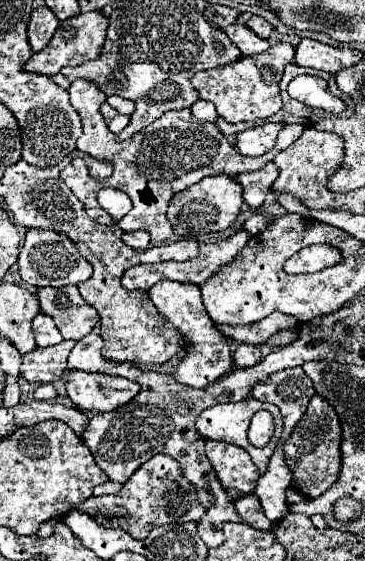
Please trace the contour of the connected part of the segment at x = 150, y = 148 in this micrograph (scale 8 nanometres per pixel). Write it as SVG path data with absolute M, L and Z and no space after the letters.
M84 79L74 81L68 89L68 93L70 93L70 103L78 111L82 127L84 127L84 133L78 139L78 149L86 151L90 157L94 157L98 161L112 163L112 175L104 181L96 181L88 173L86 163L76 159L62 171L64 183L82 201L86 213L100 225L112 225L114 221L98 205L98 201L96 201L98 191L106 189L106 187L124 191L130 197L134 207L128 215L124 215L118 221L118 227L122 231L144 229L152 235L152 243L162 243L172 235L172 225L166 219L166 209L168 209L170 199L176 193L188 189L190 185L202 181L208 175L220 175L220 173L236 175L236 173L248 173L248 171L262 169L280 151L290 147L304 131L304 125L284 125L272 151L268 151L260 157L244 157L228 143L228 139L220 133L216 123L198 121L190 109L180 109L180 111L164 113L152 125L134 133L130 139L118 143L114 133L108 129L104 117L100 115L100 103L106 99L106 95L92 81L84 81Z

